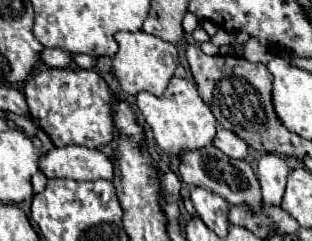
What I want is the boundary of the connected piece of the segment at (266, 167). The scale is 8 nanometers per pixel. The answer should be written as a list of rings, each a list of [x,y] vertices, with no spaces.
[[[279,154],[261,156],[257,166],[257,178],[261,182],[261,194],[265,202],[281,204],[287,174],[289,174],[289,166]]]

